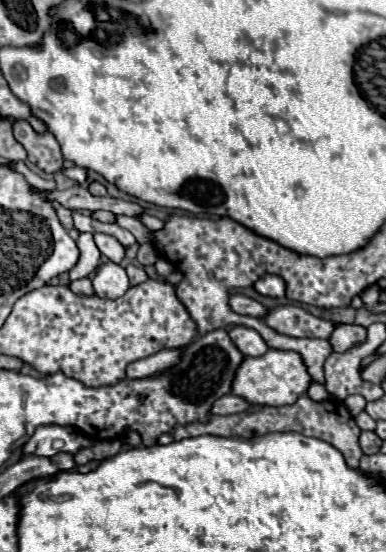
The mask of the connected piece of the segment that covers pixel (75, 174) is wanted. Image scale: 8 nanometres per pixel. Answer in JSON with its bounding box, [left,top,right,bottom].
[63,165,87,184]

